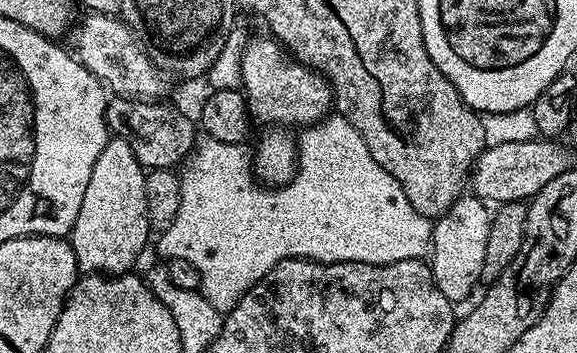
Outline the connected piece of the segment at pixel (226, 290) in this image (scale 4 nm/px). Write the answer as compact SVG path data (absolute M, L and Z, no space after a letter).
M333 113L322 119L321 122L304 128L296 136L295 142L297 145L297 173L289 183L283 184L280 188L270 189L254 180L253 160L250 152L248 150L245 152L246 148L239 143L220 143L208 137L198 138L188 159L180 168L179 213L173 224L156 236L157 251L165 261L170 259L191 261L191 265L195 265L195 269L199 269L201 278L199 290L202 297L211 301L211 305L215 305L217 311L228 313L241 300L246 291L250 291L272 267L279 265L279 261L284 259L312 259L314 263L394 263L408 259L425 259L430 250L433 223L423 213L415 210L411 201L407 201L407 193L403 193L399 181L395 181L395 177L391 177L391 173L387 173L387 169L383 169L383 165L379 165L379 161L375 161L371 157L371 152L367 150L363 137L359 137L355 125L347 122L340 113Z

